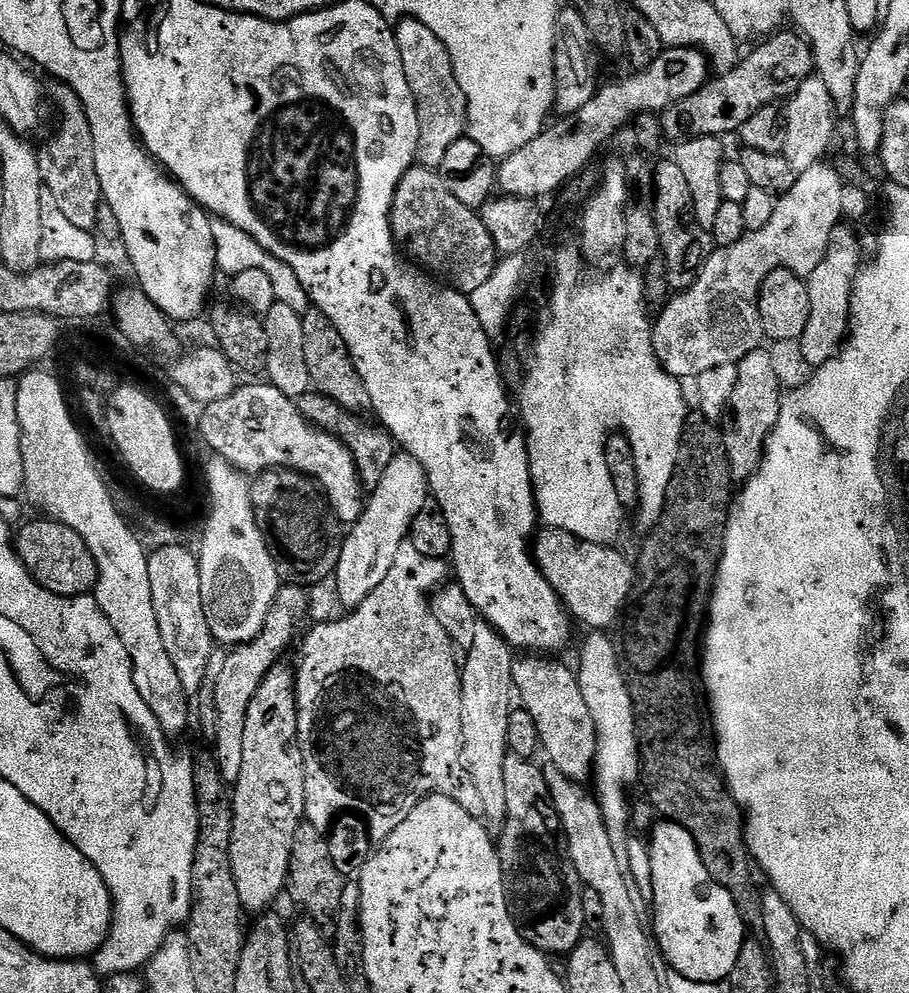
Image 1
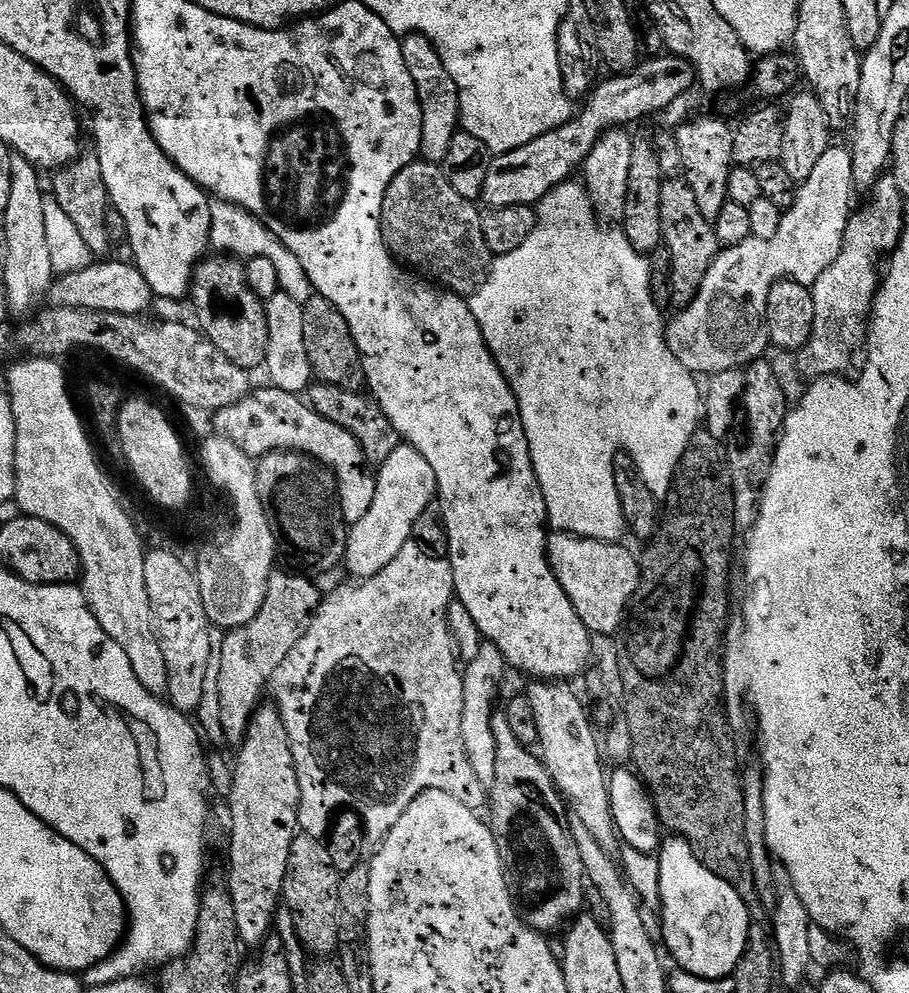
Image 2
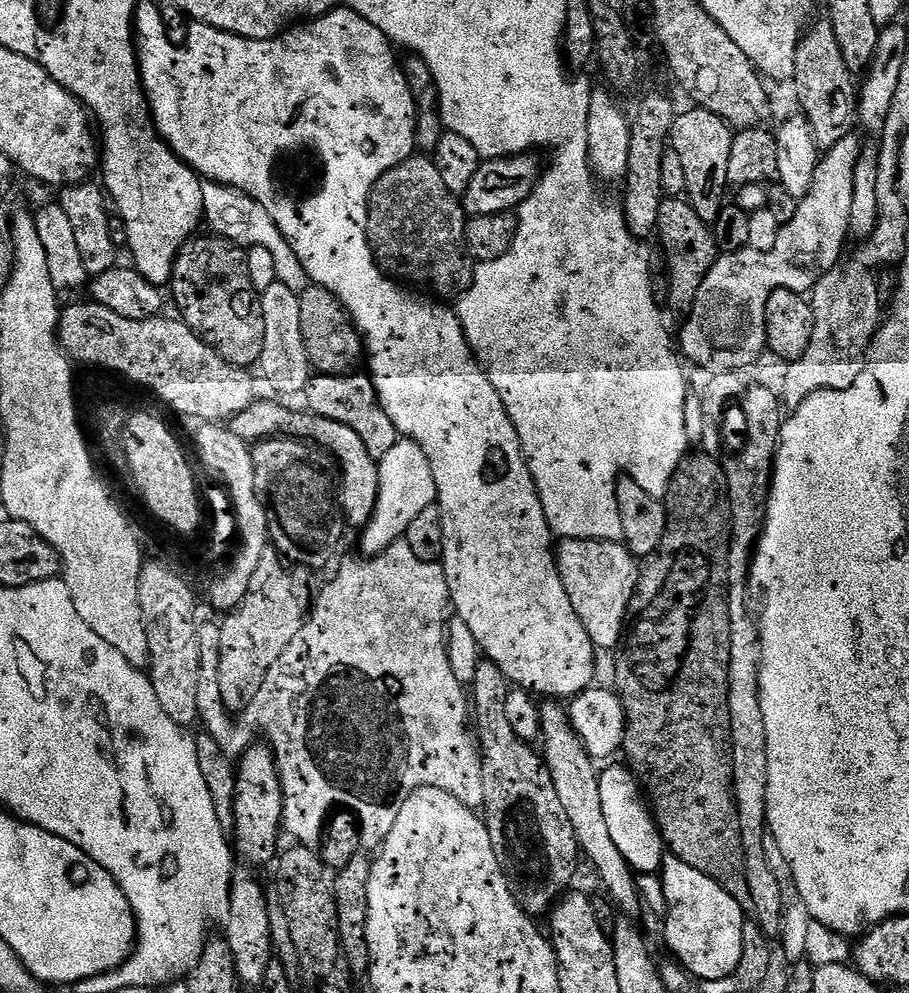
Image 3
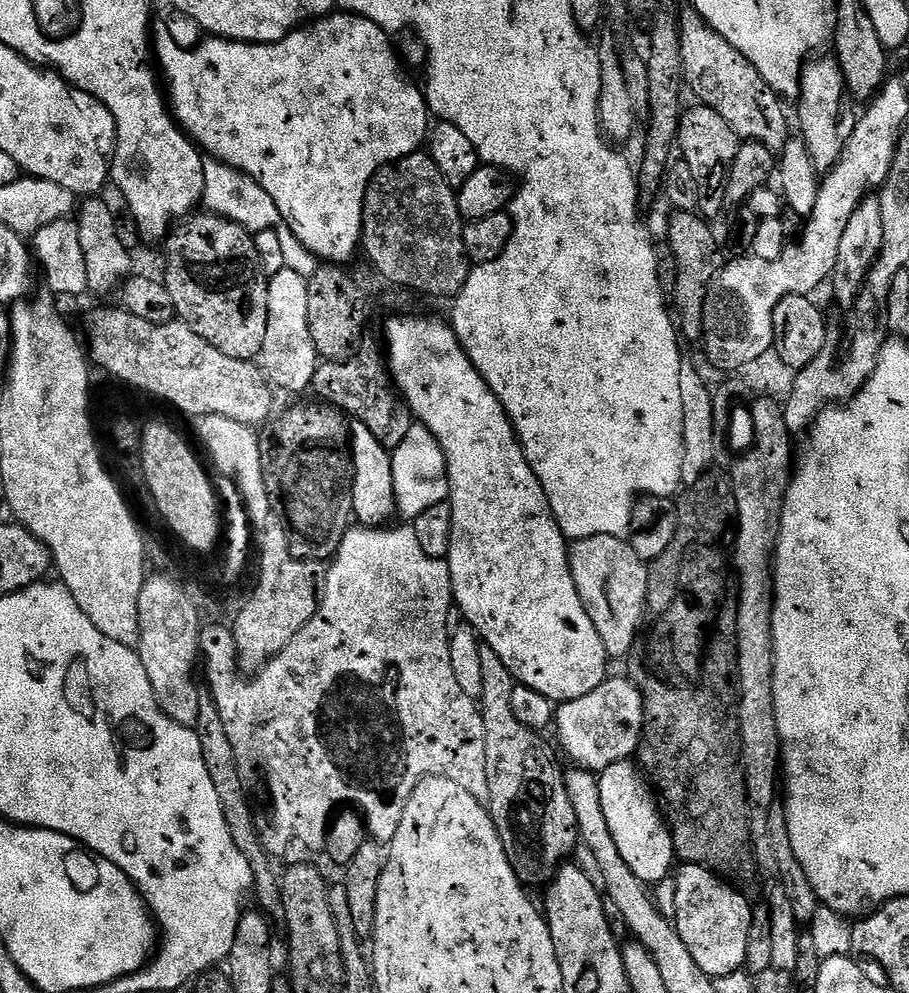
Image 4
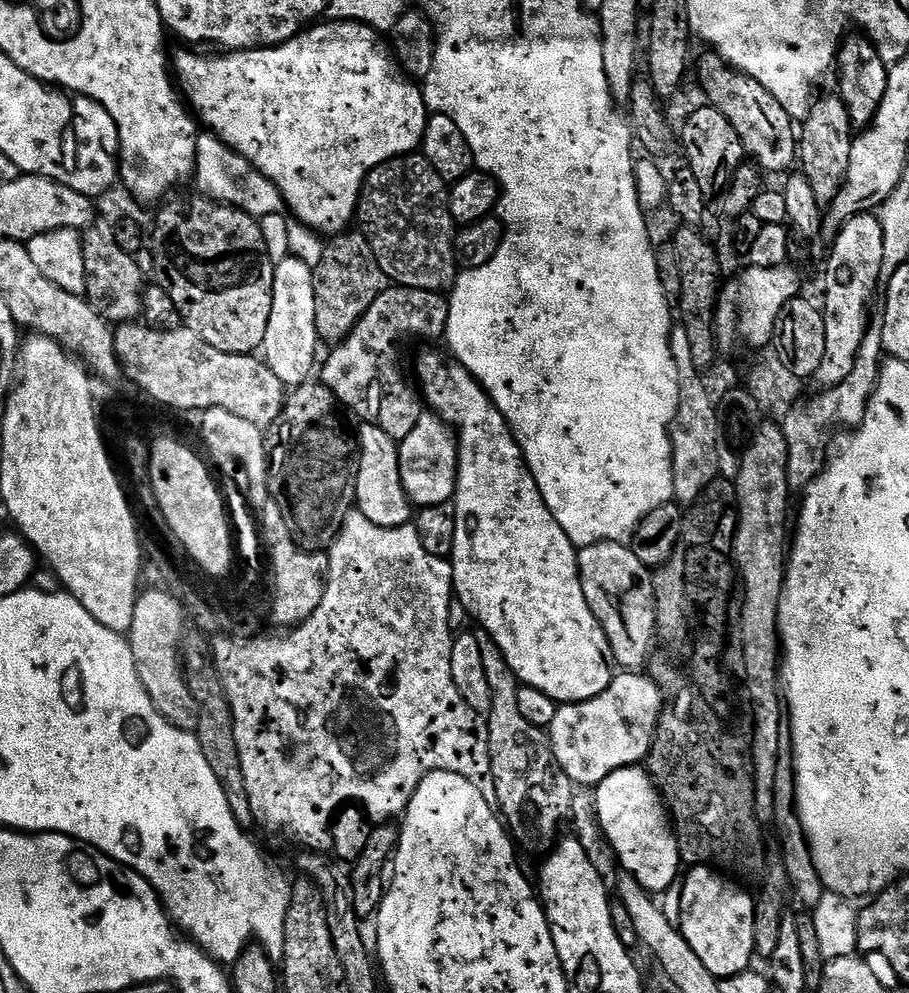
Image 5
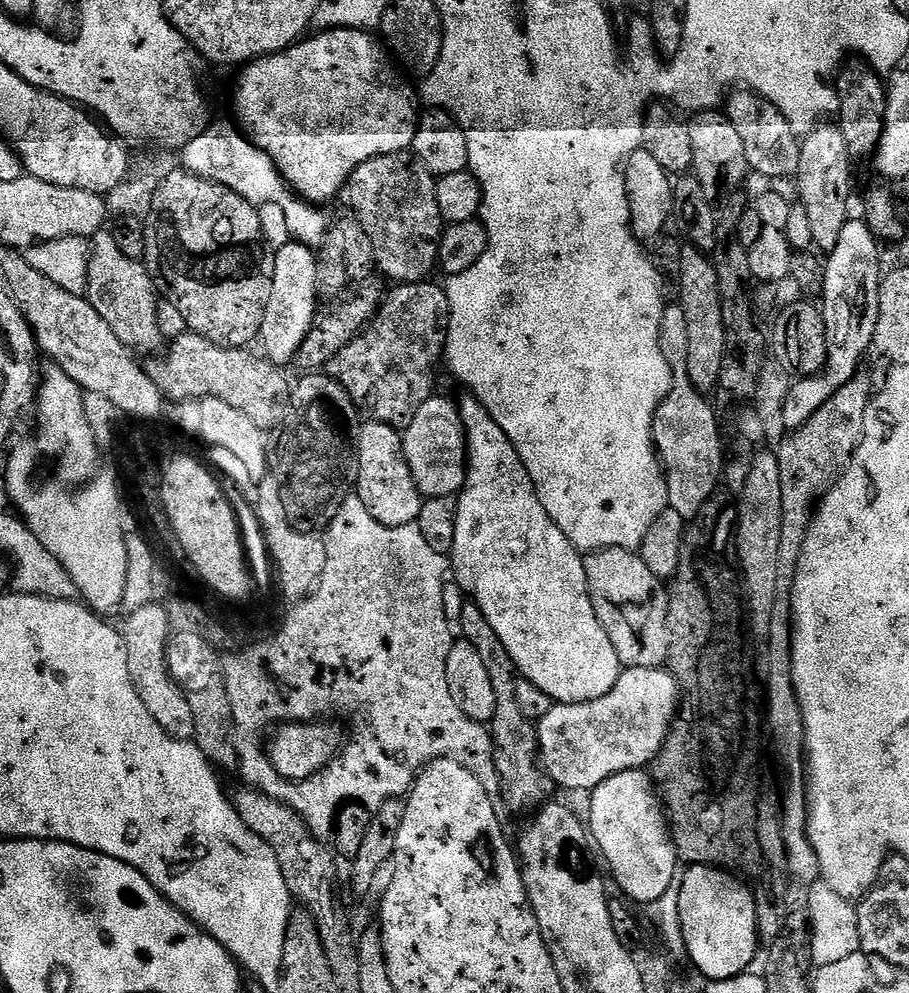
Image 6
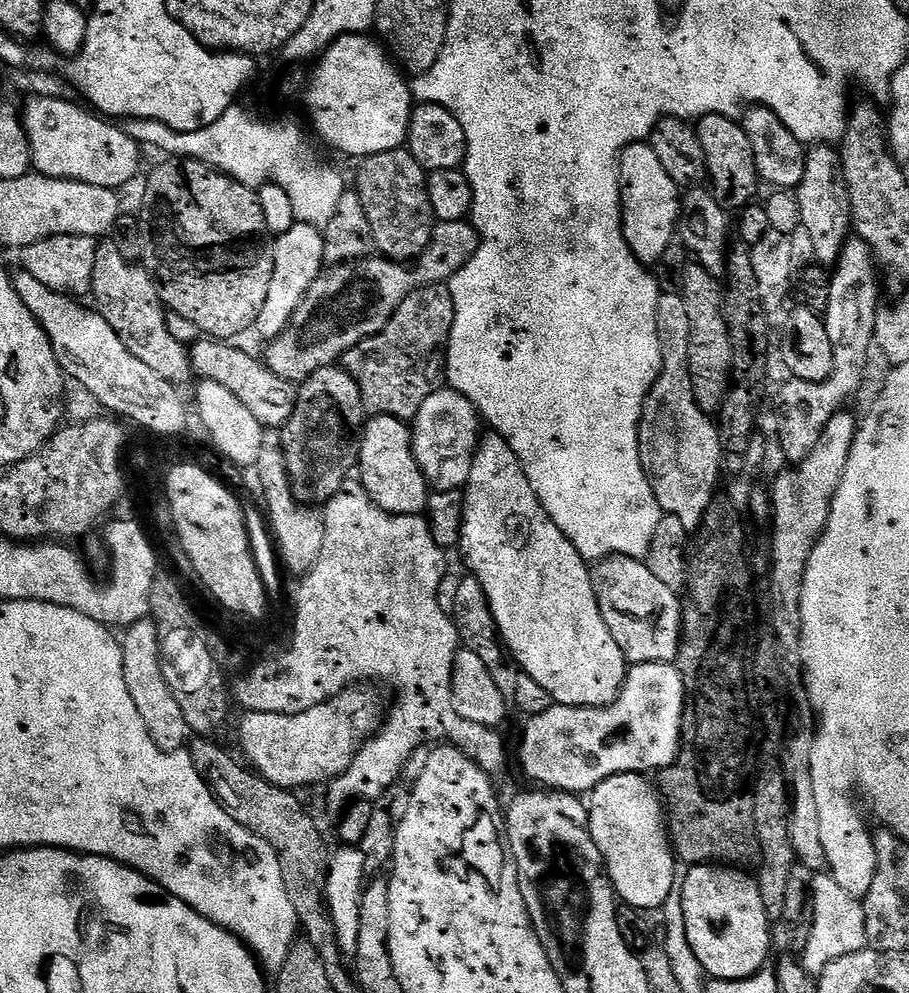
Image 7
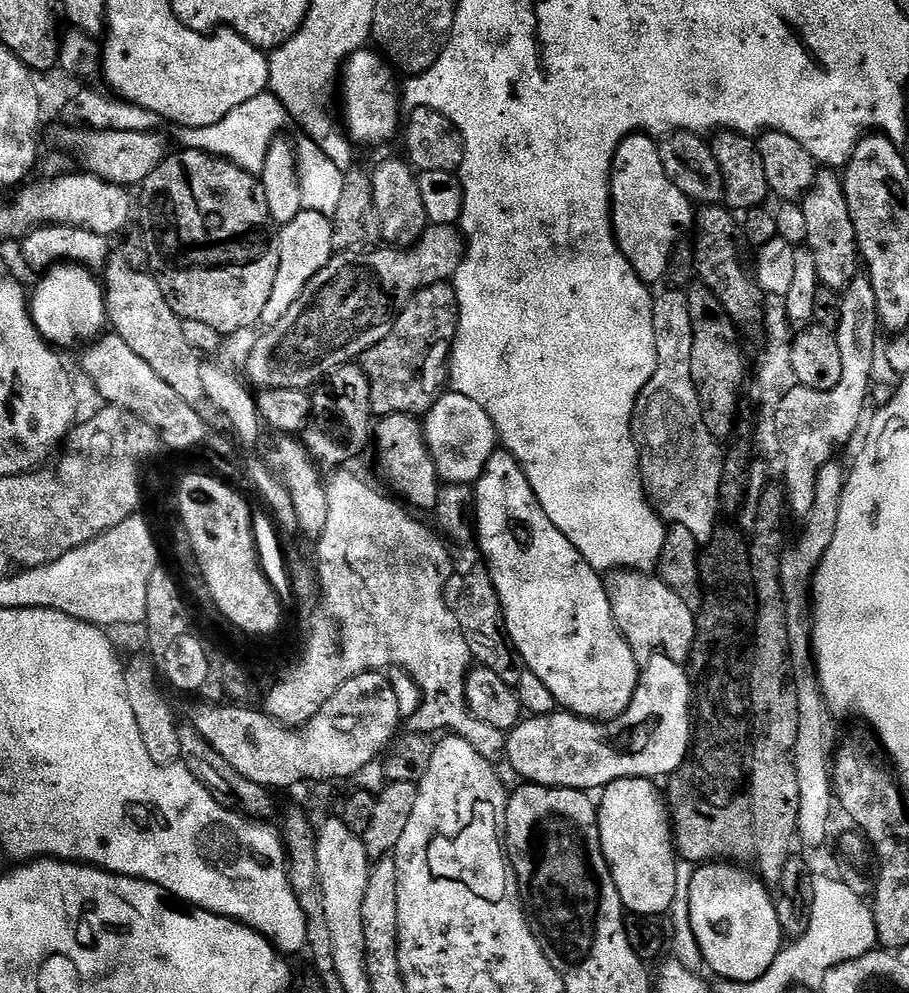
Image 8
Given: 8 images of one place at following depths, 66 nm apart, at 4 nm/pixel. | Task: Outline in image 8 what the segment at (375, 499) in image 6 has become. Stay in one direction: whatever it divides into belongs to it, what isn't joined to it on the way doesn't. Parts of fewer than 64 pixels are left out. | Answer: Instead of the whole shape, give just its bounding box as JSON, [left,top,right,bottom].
[374,416,441,509]

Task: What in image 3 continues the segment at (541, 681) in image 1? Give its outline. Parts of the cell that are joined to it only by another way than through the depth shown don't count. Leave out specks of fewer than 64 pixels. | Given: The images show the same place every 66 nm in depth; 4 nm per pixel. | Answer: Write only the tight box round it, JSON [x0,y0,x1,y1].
[540,702,642,917]

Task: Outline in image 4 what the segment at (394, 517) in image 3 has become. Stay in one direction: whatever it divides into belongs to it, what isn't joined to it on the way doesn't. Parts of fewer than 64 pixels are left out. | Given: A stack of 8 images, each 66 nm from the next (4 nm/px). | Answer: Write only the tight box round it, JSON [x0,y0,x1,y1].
[391,422,448,522]

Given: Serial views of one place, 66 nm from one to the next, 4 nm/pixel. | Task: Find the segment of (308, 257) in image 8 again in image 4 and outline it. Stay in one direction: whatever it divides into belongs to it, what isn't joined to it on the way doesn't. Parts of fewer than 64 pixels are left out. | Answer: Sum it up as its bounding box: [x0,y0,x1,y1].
[260,267,318,392]

